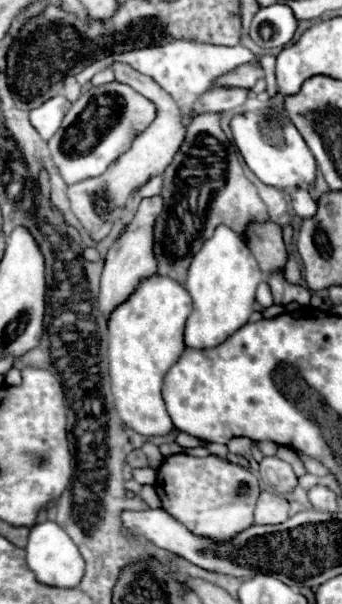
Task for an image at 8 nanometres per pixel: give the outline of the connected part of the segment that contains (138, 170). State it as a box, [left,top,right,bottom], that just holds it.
[69,62,185,242]

